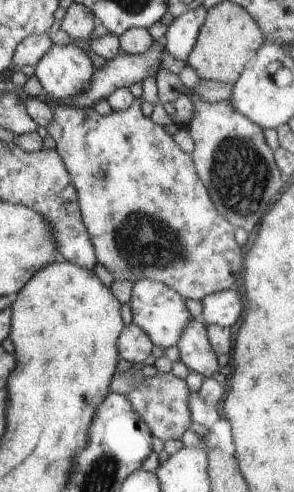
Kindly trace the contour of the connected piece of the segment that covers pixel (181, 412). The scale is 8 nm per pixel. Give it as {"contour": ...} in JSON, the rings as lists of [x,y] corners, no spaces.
{"contour":[[[158,372],[154,377],[146,377],[125,397],[129,400],[134,412],[146,423],[153,438],[166,442],[168,440],[181,440],[184,432],[193,423],[187,403],[188,395],[187,381],[175,377],[172,372]]]}

